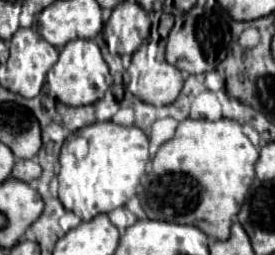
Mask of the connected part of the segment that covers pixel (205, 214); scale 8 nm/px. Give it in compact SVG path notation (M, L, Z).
M185 119L175 135L163 143L151 163L145 187L145 213L149 219L195 225L213 239L227 239L233 217L255 179L253 165L259 151L233 119Z

